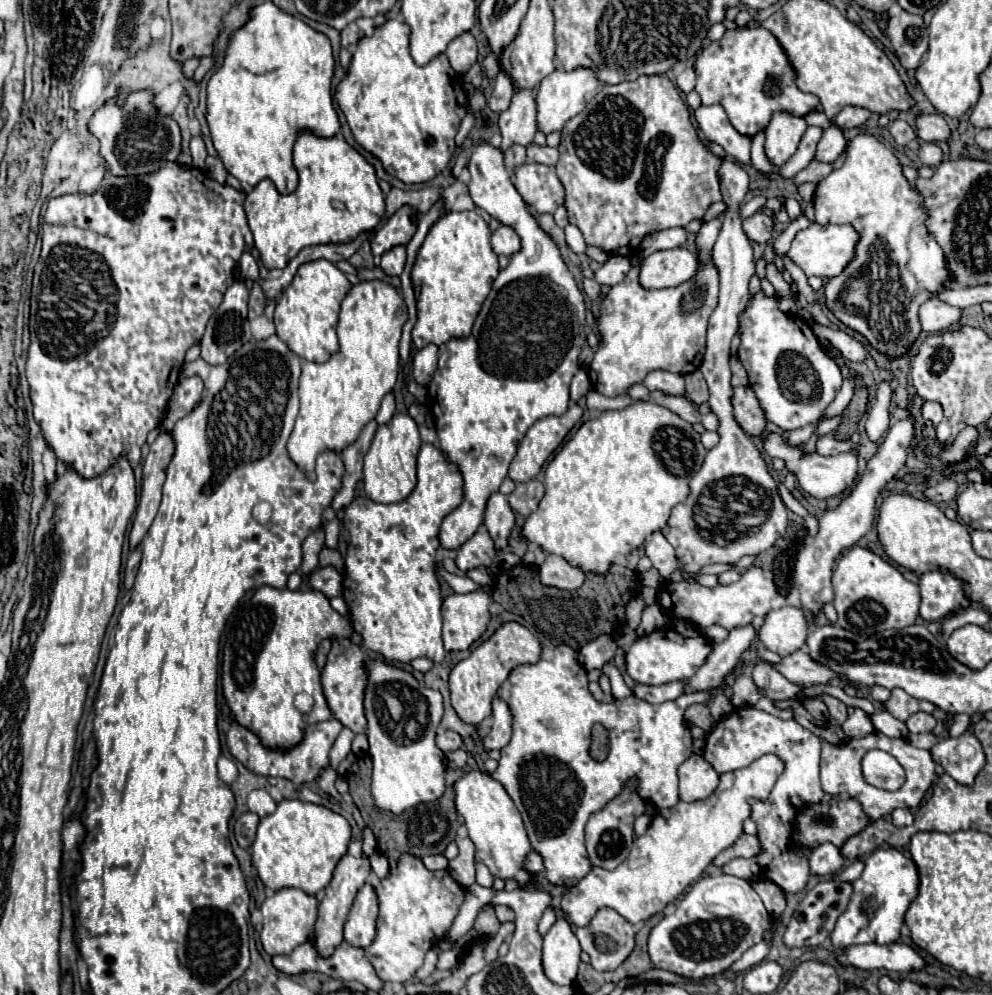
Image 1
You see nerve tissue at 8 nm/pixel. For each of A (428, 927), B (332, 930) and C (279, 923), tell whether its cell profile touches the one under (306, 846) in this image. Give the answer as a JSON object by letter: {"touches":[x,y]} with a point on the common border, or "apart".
{"A":"apart","B":{"touches":[332,873]},"C":{"touches":[299,888]}}

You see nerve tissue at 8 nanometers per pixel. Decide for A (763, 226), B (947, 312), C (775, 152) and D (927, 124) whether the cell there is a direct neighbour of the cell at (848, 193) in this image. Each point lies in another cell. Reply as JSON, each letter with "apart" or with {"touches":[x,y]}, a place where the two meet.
{"A":"apart","B":{"touches":[918,312]},"C":"apart","D":"apart"}

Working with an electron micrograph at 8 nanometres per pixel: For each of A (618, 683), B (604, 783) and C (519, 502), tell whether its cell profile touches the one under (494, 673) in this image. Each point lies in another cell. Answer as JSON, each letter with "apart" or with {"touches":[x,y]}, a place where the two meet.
{"A":"apart","B":{"touches":[513,669]},"C":"apart"}

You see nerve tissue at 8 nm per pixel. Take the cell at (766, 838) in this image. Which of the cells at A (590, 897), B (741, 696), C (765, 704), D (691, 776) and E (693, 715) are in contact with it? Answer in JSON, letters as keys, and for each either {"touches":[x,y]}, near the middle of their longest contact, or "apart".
{"A":{"touches":[772,786]},"B":{"touches":[743,707]},"C":{"touches":[772,713]},"D":{"touches":[710,764]},"E":{"touches":[712,728]}}

